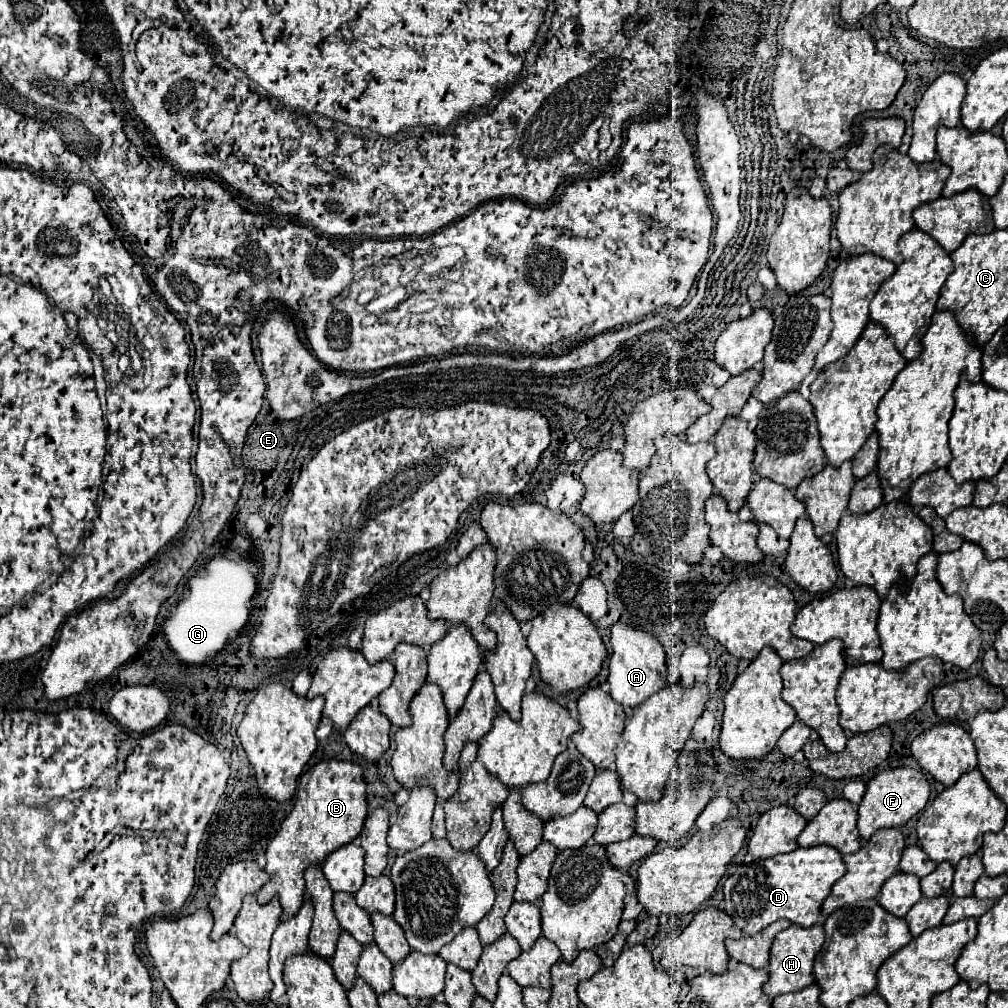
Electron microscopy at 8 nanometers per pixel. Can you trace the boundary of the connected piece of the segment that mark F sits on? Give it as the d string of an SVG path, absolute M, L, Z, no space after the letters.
M912 767L882 769L868 781L866 793L860 801L860 811L858 811L860 837L870 839L882 827L904 825L908 819L912 819L916 813L920 813L926 807L928 797L930 797L930 783L922 771Z

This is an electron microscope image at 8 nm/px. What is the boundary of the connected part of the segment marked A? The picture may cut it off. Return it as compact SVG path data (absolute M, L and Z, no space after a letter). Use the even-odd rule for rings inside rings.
M614 623L610 627L610 645L612 645L612 657L610 657L610 695L624 707L636 707L638 703L646 701L652 693L666 687L666 651L658 637L654 637L650 631L644 631L640 627L630 627L628 623Z

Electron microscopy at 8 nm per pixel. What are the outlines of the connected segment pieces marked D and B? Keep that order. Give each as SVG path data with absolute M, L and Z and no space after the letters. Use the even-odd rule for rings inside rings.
M814 845L808 849L798 847L786 855L776 855L764 861L758 859L752 863L742 863L724 883L724 903L726 903L724 911L734 919L734 925L740 927L746 935L754 935L778 919L788 919L800 927L812 927L822 919L822 903L842 875L846 875L842 853L828 845Z
M326 759L310 767L308 773L298 779L290 815L282 821L278 833L268 843L266 873L270 875L270 881L256 893L256 899L260 903L268 903L278 895L284 915L294 915L304 901L306 867L310 863L322 863L330 851L354 841L364 827L366 813L366 781L364 769L358 763Z

